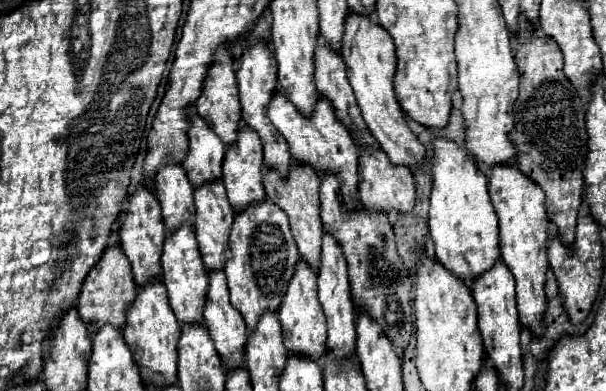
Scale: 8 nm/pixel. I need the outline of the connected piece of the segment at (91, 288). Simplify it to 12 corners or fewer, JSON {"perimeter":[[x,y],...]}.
{"perimeter":[[120,245],[86,275],[78,313],[88,333],[124,327],[136,283]]}

